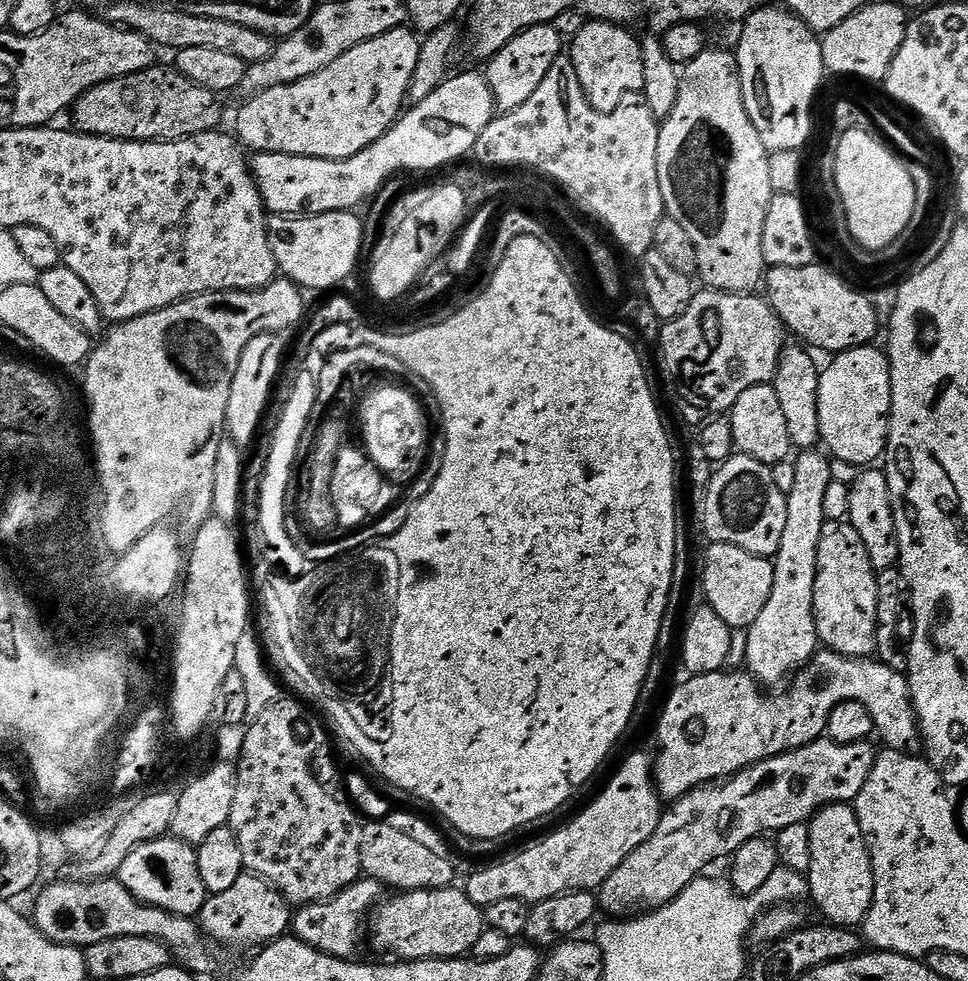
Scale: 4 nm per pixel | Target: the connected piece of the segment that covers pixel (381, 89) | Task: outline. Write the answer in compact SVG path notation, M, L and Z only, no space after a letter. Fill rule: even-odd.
M411 27L386 30L386 34L378 34L378 38L370 38L370 42L354 46L354 50L346 50L342 58L318 70L318 74L247 97L236 116L236 139L252 154L290 154L323 160L354 158L354 154L372 147L378 138L387 134L405 111L410 78L414 78L414 70L418 67L421 43L421 37Z

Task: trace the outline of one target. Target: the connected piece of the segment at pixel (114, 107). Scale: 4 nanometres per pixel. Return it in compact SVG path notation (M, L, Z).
M153 66L138 74L126 74L102 82L82 93L70 109L75 131L86 136L109 136L111 140L181 140L203 132L214 132L221 127L220 100L217 93L206 90L190 78L186 78L175 67Z

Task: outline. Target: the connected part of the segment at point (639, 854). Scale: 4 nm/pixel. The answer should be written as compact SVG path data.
M821 738L819 740L815 740L814 742L810 742L804 748L793 748L790 752L783 752L781 756L775 756L774 758L770 758L769 760L763 760L762 762L758 762L757 764L752 764L749 768L742 769L741 772L736 773L734 776L729 776L719 782L713 782L711 784L701 784L699 788L695 788L694 790L690 790L684 796L679 796L677 800L671 801L670 807L672 808L663 813L660 817L660 821L658 822L658 830L654 830L654 834L650 838L646 838L646 842L642 842L642 846L638 846L638 850L634 850L634 854L630 854L624 861L622 862L622 866L618 866L618 870L614 870L614 874L610 874L610 878L606 878L606 882L598 889L598 908L601 913L609 912L609 917L612 918L620 918L623 917L625 914L643 914L645 912L652 911L653 908L660 908L664 904L669 904L672 899L675 898L678 894L682 894L682 890L686 890L686 886L690 886L690 882L694 882L697 876L701 875L705 870L708 870L708 867L711 866L715 860L720 860L723 858L730 858L732 857L742 845L748 840L754 840L760 837L763 837L765 834L772 834L768 832L780 832L783 828L792 828L795 824L801 824L801 826L807 825L809 821L811 821L812 817L816 815L820 809L827 806L827 804L852 804L858 798L858 794L862 794L862 786L866 786L866 778L870 778L870 770L874 770L874 762L876 761L876 757L878 755L878 748L875 748L872 745L872 742L868 740L863 740L862 742L854 742L853 744L839 744L838 742L834 742L833 740L829 740L827 738Z

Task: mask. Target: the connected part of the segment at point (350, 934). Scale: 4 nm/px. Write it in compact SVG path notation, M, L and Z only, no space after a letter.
M361 878L346 890L329 900L319 900L316 904L303 905L294 916L294 935L310 947L340 960L355 957L356 947L366 932L366 921L373 908L382 899L382 886L377 880Z

